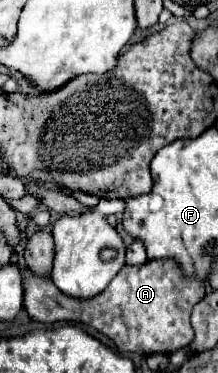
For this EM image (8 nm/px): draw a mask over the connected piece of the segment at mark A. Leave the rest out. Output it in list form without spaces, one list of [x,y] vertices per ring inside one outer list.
[[[148,261],[138,267],[124,265],[114,277],[114,283],[98,295],[98,299],[70,299],[62,295],[48,277],[34,275],[28,267],[20,269],[24,283],[24,309],[28,315],[42,323],[56,321],[78,321],[94,327],[96,331],[110,337],[120,353],[172,353],[180,347],[188,347],[194,339],[190,325],[190,313],[202,299],[202,283],[186,283],[182,271],[174,263]]]

